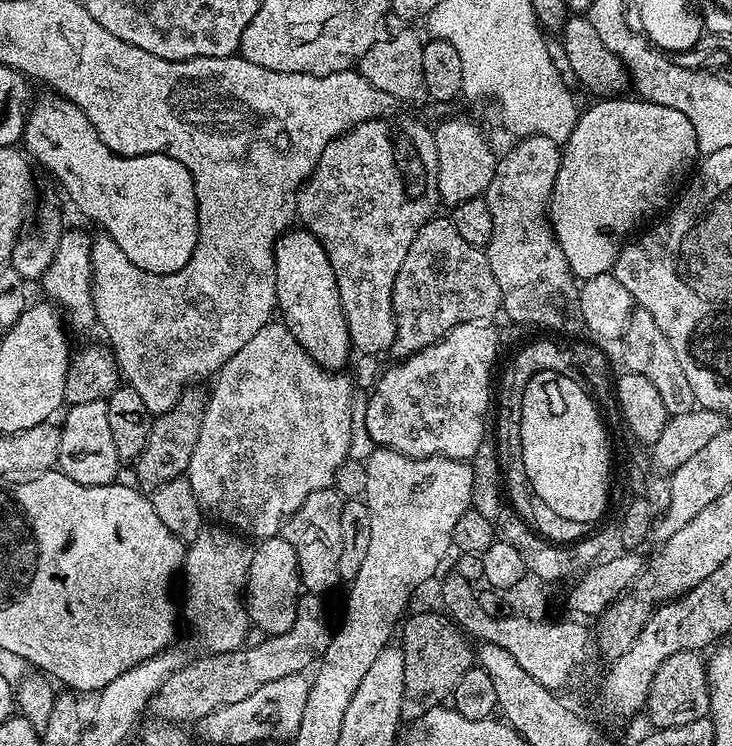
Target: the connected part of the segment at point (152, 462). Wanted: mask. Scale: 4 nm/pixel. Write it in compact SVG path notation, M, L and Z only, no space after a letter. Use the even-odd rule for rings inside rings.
M185 390L175 406L166 410L163 415L155 417L150 438L146 438L142 454L134 461L136 476L145 489L155 490L158 485L184 476L188 471L190 457L194 455L194 446L198 446L198 430L202 430L202 414L206 403L203 391L192 391Z

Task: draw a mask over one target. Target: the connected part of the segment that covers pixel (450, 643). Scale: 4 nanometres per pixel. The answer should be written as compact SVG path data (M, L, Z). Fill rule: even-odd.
M416 612L402 624L404 633L398 647L404 653L404 716L408 718L423 717L431 708L441 707L451 697L462 674L474 664L469 637L447 615L437 612Z

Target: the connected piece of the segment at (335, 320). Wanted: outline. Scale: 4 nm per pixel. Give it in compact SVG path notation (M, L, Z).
M289 230L281 236L280 241L276 244L276 302L278 305L279 315L282 317L282 322L290 330L290 334L294 334L294 338L302 346L302 350L306 350L306 354L310 354L310 358L314 358L314 362L318 366L329 370L340 370L344 363L348 360L348 355L353 355L354 349L350 342L350 334L346 326L346 314L342 310L342 302L338 298L338 282L334 278L334 270L330 266L330 258L326 258L326 250L322 250L322 246L316 238L310 235L306 230Z

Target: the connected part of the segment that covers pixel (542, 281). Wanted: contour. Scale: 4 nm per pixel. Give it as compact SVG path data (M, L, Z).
M525 136L515 143L513 152L497 159L496 173L483 195L494 218L494 234L490 234L486 255L494 282L498 282L503 315L508 315L516 324L545 328L548 334L581 331L584 319L580 309L580 284L572 275L570 262L566 262L566 254L562 254L562 246L557 242L549 220L552 191L560 169L561 145L545 136Z

